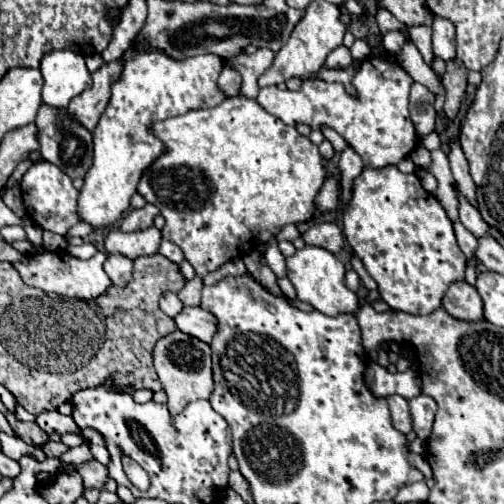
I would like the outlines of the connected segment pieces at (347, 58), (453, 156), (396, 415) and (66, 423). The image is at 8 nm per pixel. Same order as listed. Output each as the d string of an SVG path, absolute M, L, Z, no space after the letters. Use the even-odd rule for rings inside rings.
M345 46L335 48L325 60L325 68L349 68L351 64L353 64L353 58L349 54L349 48Z
M457 142L451 144L451 150L449 150L449 162L451 162L451 170L453 170L453 178L455 178L455 184L457 188L461 190L463 196L467 196L467 200L471 200L471 204L477 208L477 198L475 198L475 182L471 180L471 174L469 174L469 164L465 160L465 154L463 150L459 148Z
M389 396L387 402L389 402L393 426L395 426L399 432L409 434L411 428L413 428L413 424L411 424L411 414L409 414L409 404L407 404L407 400L401 398L401 396Z
M41 412L37 416L37 424L47 434L53 434L53 432L67 434L67 432L77 432L79 430L71 416L65 416L65 414L59 414L59 412Z

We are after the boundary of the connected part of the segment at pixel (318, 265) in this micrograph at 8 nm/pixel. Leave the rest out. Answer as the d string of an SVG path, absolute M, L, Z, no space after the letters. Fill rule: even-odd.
M303 246L301 250L295 250L293 256L287 256L287 278L297 290L297 298L301 302L309 302L315 310L327 314L327 316L337 316L337 314L353 314L359 304L355 292L351 292L345 286L345 266L339 262L331 252L319 246Z

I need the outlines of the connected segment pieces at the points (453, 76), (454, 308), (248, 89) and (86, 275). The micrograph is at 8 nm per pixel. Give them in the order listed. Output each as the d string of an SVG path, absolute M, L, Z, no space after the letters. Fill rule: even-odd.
M459 58L447 62L443 86L445 86L445 92L447 92L445 114L447 114L447 118L453 120L461 110L461 102L463 102L465 90L467 90L467 68L463 68L463 62Z
M453 282L443 298L443 308L457 320L483 320L483 302L467 282Z
M259 48L255 54L239 54L235 58L225 60L227 66L235 68L241 74L240 96L255 98L259 94L257 78L271 66L273 58L275 58L275 54L269 48Z
M47 252L47 254L33 254L33 260L17 262L15 268L17 268L19 276L23 278L23 282L27 286L35 286L35 288L39 288L47 294L59 294L63 298L95 300L97 296L107 292L107 288L111 288L111 284L113 284L109 280L109 276L105 274L105 270L103 270L105 258L107 258L105 252L97 252L89 260L73 258L67 252Z

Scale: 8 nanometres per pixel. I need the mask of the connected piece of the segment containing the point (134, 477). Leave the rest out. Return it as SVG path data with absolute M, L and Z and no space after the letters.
M123 456L123 470L135 487L143 491L149 488L150 479L147 472L139 464L135 464L135 460L131 460L129 456Z

